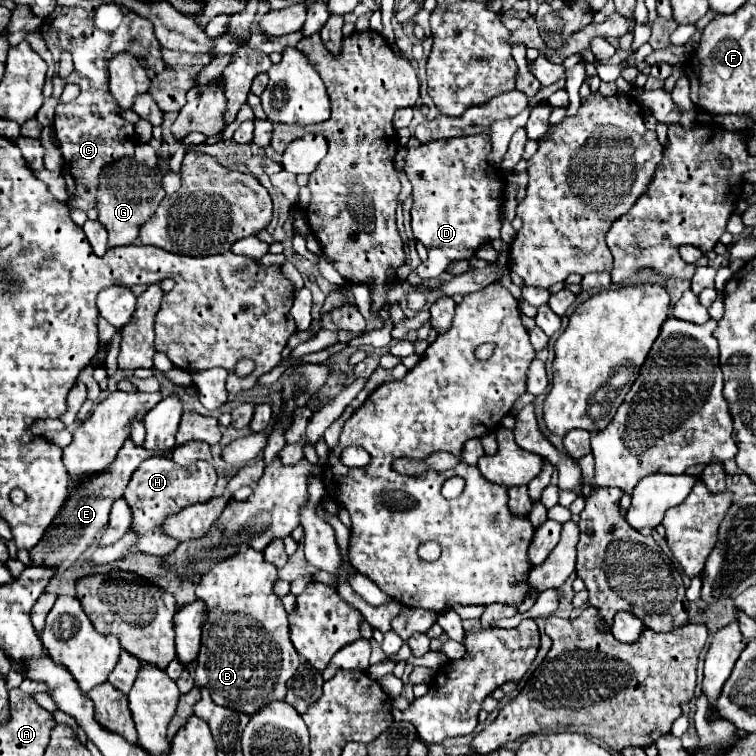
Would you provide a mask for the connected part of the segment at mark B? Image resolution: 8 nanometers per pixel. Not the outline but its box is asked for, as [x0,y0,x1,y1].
[194,549,300,715]

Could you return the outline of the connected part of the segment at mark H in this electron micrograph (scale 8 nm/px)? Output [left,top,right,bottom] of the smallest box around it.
[124,457,216,557]

